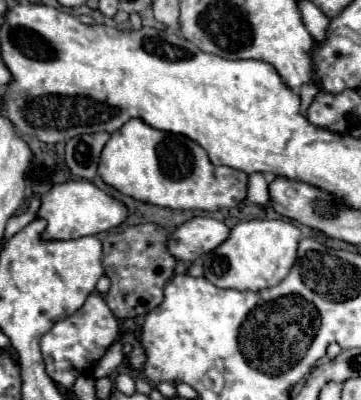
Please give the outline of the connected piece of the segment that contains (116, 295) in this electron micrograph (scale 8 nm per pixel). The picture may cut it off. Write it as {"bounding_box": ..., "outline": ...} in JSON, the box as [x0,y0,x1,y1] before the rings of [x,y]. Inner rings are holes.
{"bounding_box":[103,224,175,320],"outline":[[[137,224],[129,226],[123,232],[103,236],[103,268],[105,276],[111,280],[111,290],[105,296],[111,312],[125,320],[151,312],[163,300],[163,288],[173,276],[175,258],[167,250],[169,230],[155,224]]]}

